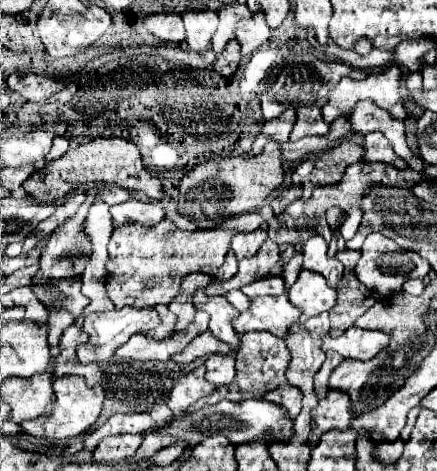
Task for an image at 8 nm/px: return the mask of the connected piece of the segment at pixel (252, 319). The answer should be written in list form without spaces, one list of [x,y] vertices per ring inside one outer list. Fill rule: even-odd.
[[[256,296],[250,300],[250,310],[234,320],[238,334],[250,330],[266,330],[278,338],[286,338],[290,326],[300,318],[302,310],[290,304],[288,296]]]

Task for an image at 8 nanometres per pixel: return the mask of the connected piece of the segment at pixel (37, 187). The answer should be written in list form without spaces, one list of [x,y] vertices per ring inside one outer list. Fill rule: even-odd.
[[[102,136],[100,140],[92,140],[79,145],[77,148],[69,149],[62,157],[50,164],[46,164],[44,170],[34,172],[26,182],[24,190],[25,198],[34,198],[42,204],[52,204],[58,199],[73,194],[90,192],[98,184],[112,186],[121,196],[121,190],[135,194],[138,192],[152,200],[164,198],[164,186],[162,180],[152,176],[150,170],[142,162],[142,154],[138,146],[132,140],[126,140],[124,136]]]

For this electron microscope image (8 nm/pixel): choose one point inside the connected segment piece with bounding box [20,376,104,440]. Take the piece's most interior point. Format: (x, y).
(77, 406)

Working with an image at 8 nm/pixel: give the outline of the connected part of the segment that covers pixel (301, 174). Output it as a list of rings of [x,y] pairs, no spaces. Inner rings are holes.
[[[342,142],[332,150],[326,150],[318,156],[308,156],[292,172],[292,184],[312,184],[312,186],[332,186],[342,182],[346,166],[360,162],[364,158],[364,148],[354,142]]]

